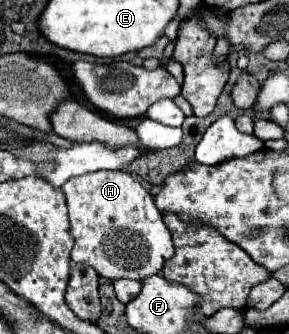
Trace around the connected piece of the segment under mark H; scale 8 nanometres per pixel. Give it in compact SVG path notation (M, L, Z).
M94 171L86 175L78 175L68 179L62 185L62 191L68 201L68 213L70 213L70 233L74 237L74 249L72 249L72 261L86 263L98 271L100 277L106 277L110 281L118 279L146 279L156 275L164 263L174 255L174 245L168 227L164 225L162 213L154 205L154 197L140 185L136 177L124 171Z

